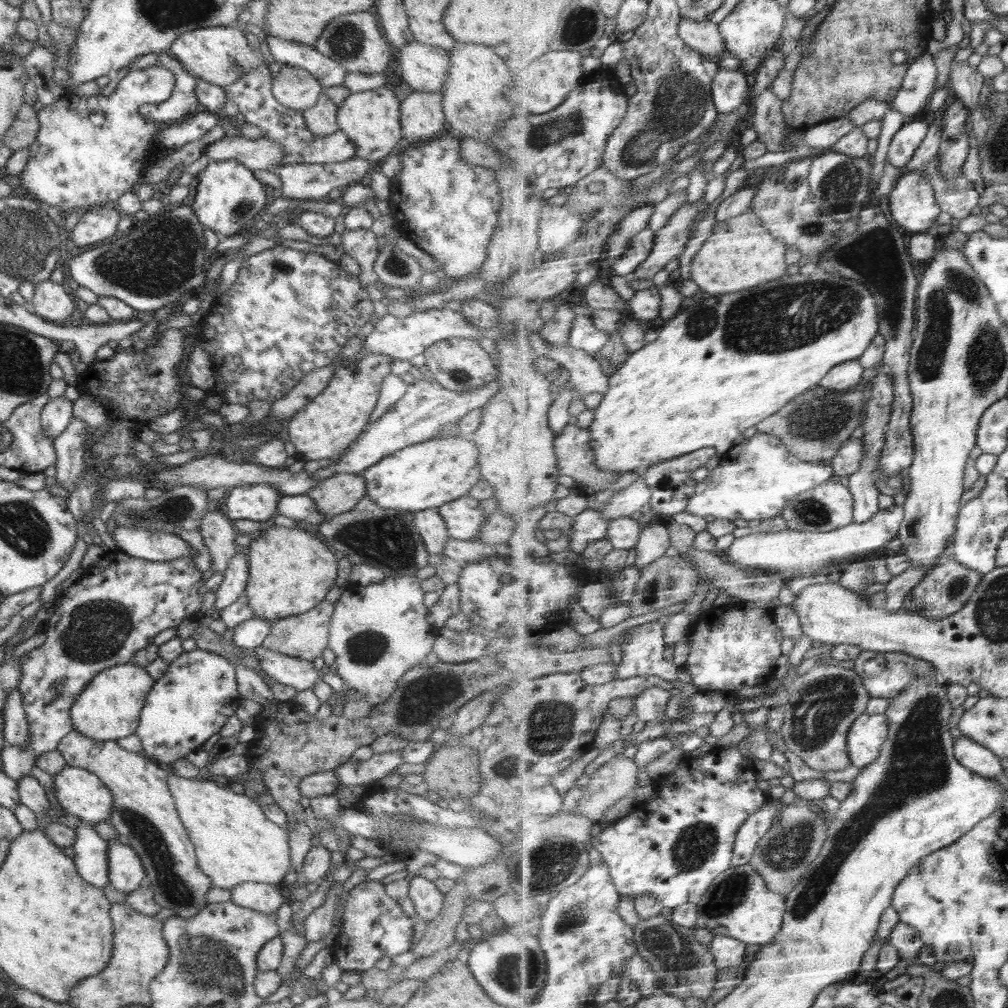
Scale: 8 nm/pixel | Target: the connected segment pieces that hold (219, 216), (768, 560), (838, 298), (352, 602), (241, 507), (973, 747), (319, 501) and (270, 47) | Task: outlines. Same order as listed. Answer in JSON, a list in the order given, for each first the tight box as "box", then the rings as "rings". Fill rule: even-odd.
[{"box":[192,159,270,237],"rings":[[[236,159],[210,161],[206,168],[197,174],[199,183],[197,194],[192,202],[192,210],[197,219],[220,237],[238,234],[242,227],[253,223],[260,210],[268,206],[270,191],[264,183],[254,177],[253,171]]]},{"box":[722,504,905,572],"rings":[[[895,504],[882,509],[872,520],[864,524],[854,522],[850,526],[829,533],[809,533],[790,528],[769,533],[755,531],[749,536],[736,539],[722,556],[726,561],[736,562],[740,566],[770,568],[778,572],[794,570],[794,568],[808,568],[808,566],[816,568],[822,564],[836,564],[840,560],[850,560],[858,554],[870,554],[878,548],[888,546],[892,540],[899,537],[905,514],[905,508]]]},{"box":[590,269,881,476],"rings":[[[818,269],[812,275],[804,275],[797,271],[793,275],[786,273],[780,280],[768,282],[764,286],[756,286],[756,290],[746,289],[736,293],[722,294],[722,296],[712,296],[712,298],[700,300],[682,310],[676,318],[659,325],[659,337],[656,341],[648,343],[642,350],[632,353],[621,369],[611,376],[610,390],[595,411],[596,419],[594,425],[590,427],[592,448],[595,449],[598,468],[604,472],[616,472],[620,476],[627,472],[636,474],[639,471],[652,468],[654,464],[660,464],[660,462],[666,462],[666,460],[672,460],[672,458],[708,447],[718,449],[717,456],[722,458],[742,440],[742,435],[748,428],[765,422],[784,409],[802,392],[820,386],[835,366],[859,359],[872,346],[874,338],[880,334],[881,310],[877,301],[876,295],[864,283],[853,278],[846,278],[840,273]]]},{"box":[328,575,439,706],"rings":[[[392,575],[385,576],[379,583],[368,585],[368,600],[364,598],[364,592],[358,596],[352,592],[343,592],[339,601],[335,602],[328,625],[328,647],[336,655],[336,672],[345,686],[357,690],[372,706],[383,703],[396,690],[400,678],[417,664],[425,663],[426,656],[433,650],[433,642],[439,630],[428,622],[429,608],[424,603],[424,593],[416,575]]]},{"box":[221,484,279,522],"rings":[[[267,484],[242,485],[230,489],[221,508],[229,519],[264,522],[277,513],[279,492]]]},{"box":[955,735,1006,777],"rings":[[[962,735],[955,743],[955,755],[964,766],[985,777],[999,777],[1006,771],[1003,757],[967,735]]]},{"box":[306,473,367,520],"rings":[[[335,473],[322,479],[306,494],[314,501],[325,520],[352,510],[367,495],[361,476],[349,473]]]},{"box":[263,35,348,87],"rings":[[[268,35],[263,44],[268,59],[281,65],[306,69],[323,87],[342,85],[348,73],[344,67],[307,44],[272,35]]]}]

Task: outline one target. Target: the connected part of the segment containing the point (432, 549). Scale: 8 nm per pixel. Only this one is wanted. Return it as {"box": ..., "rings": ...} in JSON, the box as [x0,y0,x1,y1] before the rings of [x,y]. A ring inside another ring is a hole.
{"box":[413,508,449,554],"rings":[[[429,508],[419,510],[413,515],[414,526],[417,526],[418,534],[420,534],[428,554],[442,553],[449,536],[439,510],[437,508]]]}

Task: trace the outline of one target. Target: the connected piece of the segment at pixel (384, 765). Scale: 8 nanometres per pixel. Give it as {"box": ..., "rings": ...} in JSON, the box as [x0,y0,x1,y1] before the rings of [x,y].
{"box":[335,751,402,786],"rings":[[[401,751],[374,753],[369,760],[356,764],[346,761],[335,769],[335,773],[339,778],[339,784],[344,786],[370,785],[393,773],[402,763]]]}

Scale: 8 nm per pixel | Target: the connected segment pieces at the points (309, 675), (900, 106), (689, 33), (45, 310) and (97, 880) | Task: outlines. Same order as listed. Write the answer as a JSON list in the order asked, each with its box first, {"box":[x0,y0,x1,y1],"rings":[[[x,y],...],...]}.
[{"box":[254,645,323,691],"rings":[[[264,645],[257,646],[254,651],[262,670],[279,684],[290,685],[301,691],[312,689],[319,680],[323,680],[312,661],[286,656],[268,650]]]},{"box":[890,53,938,116],"rings":[[[927,53],[912,64],[903,89],[890,108],[895,108],[908,116],[922,112],[936,91],[936,82],[938,82],[938,66],[934,62],[934,56]]]},{"box":[679,18,729,64],"rings":[[[684,18],[679,33],[690,46],[718,64],[726,49],[729,50],[720,25],[710,20],[694,22],[692,19]]]},{"box":[31,279,77,324],"rings":[[[50,279],[35,284],[31,303],[38,316],[57,324],[65,324],[77,308],[69,289]]]},{"box":[72,824,109,890],"rings":[[[82,824],[75,830],[77,833],[72,848],[75,850],[73,861],[78,875],[86,880],[86,883],[103,890],[109,885],[109,844],[100,838],[93,826]]]}]

